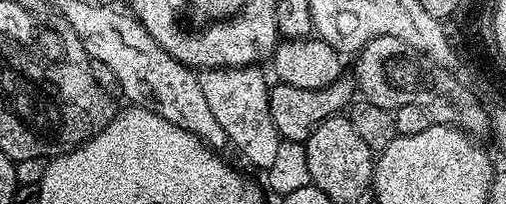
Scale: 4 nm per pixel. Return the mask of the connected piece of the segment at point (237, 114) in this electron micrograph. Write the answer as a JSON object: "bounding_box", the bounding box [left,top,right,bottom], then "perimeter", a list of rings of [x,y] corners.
{"bounding_box":[198,68,280,171],"perimeter":[[[262,68],[205,69],[198,74],[202,93],[217,123],[224,128],[228,142],[253,168],[266,171],[277,156],[280,143],[277,127],[269,116],[269,81],[263,78]]]}

